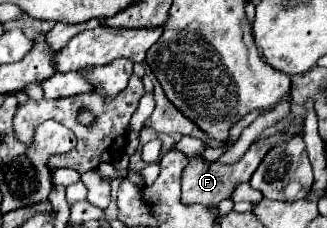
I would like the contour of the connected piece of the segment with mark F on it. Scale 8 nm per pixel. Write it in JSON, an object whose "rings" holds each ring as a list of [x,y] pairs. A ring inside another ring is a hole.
{"rings":[[[278,134],[268,136],[268,138],[262,136],[262,138],[258,138],[256,142],[250,144],[250,148],[246,150],[246,154],[244,154],[238,162],[234,162],[234,164],[222,164],[222,162],[218,162],[218,160],[216,160],[216,162],[210,162],[210,160],[206,160],[206,158],[202,156],[204,150],[208,148],[202,140],[192,138],[192,136],[184,136],[180,142],[176,142],[176,144],[172,146],[174,150],[186,154],[186,158],[188,158],[188,164],[186,164],[186,168],[182,170],[182,200],[184,200],[186,204],[218,206],[220,200],[228,198],[238,184],[250,180],[250,176],[252,176],[254,170],[258,168],[260,160],[264,158],[264,154],[266,154],[276,142],[280,142],[280,140],[282,140],[282,138],[278,138]]]}

